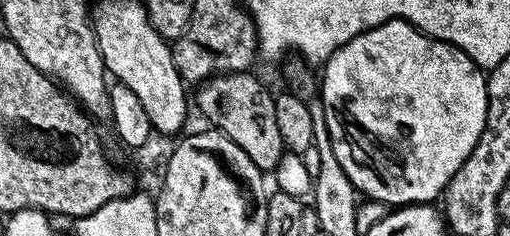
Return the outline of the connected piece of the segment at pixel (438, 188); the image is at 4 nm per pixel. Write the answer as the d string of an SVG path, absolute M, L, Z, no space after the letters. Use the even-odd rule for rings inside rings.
M388 20L382 26L366 30L350 42L346 42L323 65L322 79L318 84L318 95L324 107L326 130L330 134L330 142L334 150L334 158L338 158L338 166L346 170L346 178L356 187L357 193L367 199L379 200L389 206L415 206L428 204L432 199L439 197L447 188L450 178L454 178L456 171L470 158L482 130L488 124L488 76L485 69L480 68L465 54L461 48L446 43L445 40L435 40L432 36L425 36L413 24L404 20Z

